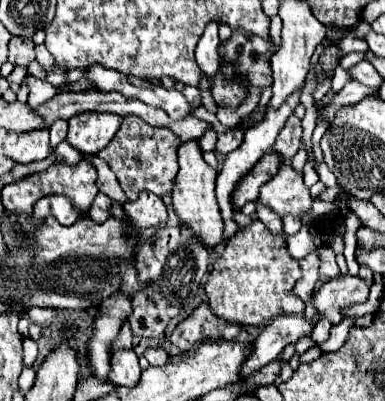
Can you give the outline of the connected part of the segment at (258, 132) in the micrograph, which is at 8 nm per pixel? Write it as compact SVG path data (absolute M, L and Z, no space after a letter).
M295 91L295 95L291 95L291 99L285 99L285 103L283 103L281 107L277 107L277 109L269 107L269 109L265 111L265 117L263 117L259 123L255 123L253 127L249 127L249 129L245 131L245 139L243 139L241 147L237 147L235 151L231 151L231 153L227 155L227 159L225 159L225 163L223 163L223 169L221 169L219 175L217 175L217 189L215 189L219 207L221 207L223 225L225 225L225 229L223 229L223 239L225 239L225 241L229 241L229 239L241 229L241 227L235 223L235 219L233 219L233 215L237 213L237 209L235 209L235 205L233 205L233 199L231 199L233 187L239 185L239 179L243 179L243 175L247 175L247 171L251 171L251 167L257 163L259 157L263 157L267 151L271 151L271 147L273 147L273 143L275 143L275 137L279 135L279 131L283 129L285 121L289 119L289 115L291 115L291 113L295 111L295 107L299 105L299 97L301 97L301 91Z

